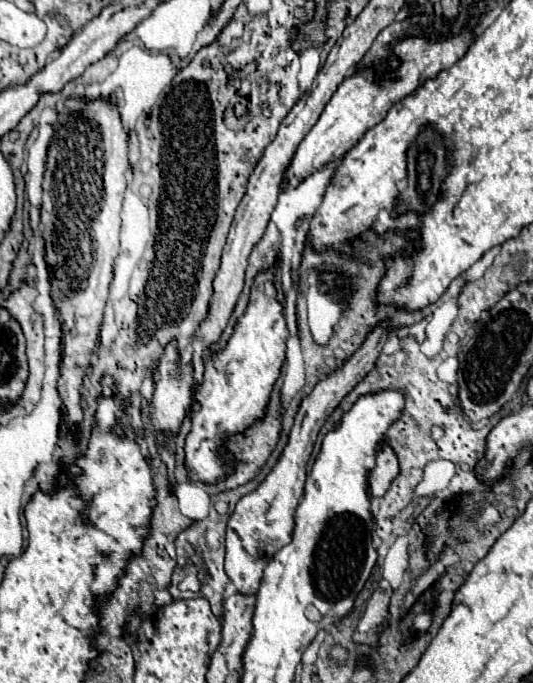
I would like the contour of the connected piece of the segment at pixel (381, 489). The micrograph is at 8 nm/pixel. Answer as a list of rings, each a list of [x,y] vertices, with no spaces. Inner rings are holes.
[[[383,447],[377,455],[375,467],[367,475],[367,493],[369,497],[383,497],[395,475],[399,473],[399,463],[389,447]]]

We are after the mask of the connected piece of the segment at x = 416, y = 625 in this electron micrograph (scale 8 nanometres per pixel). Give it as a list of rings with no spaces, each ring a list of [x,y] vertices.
[[[429,603],[425,605],[425,611],[421,611],[421,613],[417,613],[415,615],[415,619],[413,619],[413,631],[419,631],[419,633],[425,633],[427,629],[429,629],[429,625],[431,625],[431,615],[427,613],[427,609],[429,609]]]

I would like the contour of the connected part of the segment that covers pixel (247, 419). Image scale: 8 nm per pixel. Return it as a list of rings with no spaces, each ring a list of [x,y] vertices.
[[[271,267],[255,277],[255,283],[265,283],[265,289],[257,293],[251,289],[251,303],[245,315],[239,319],[233,337],[221,353],[209,355],[205,361],[205,379],[197,389],[197,401],[201,409],[191,415],[193,427],[185,441],[185,467],[189,479],[215,483],[231,473],[227,457],[217,455],[217,445],[227,433],[237,433],[249,427],[257,417],[263,415],[275,379],[279,377],[281,363],[285,359],[285,341],[287,341],[287,323],[283,307],[275,301],[275,289],[271,285],[271,275],[277,269]]]

